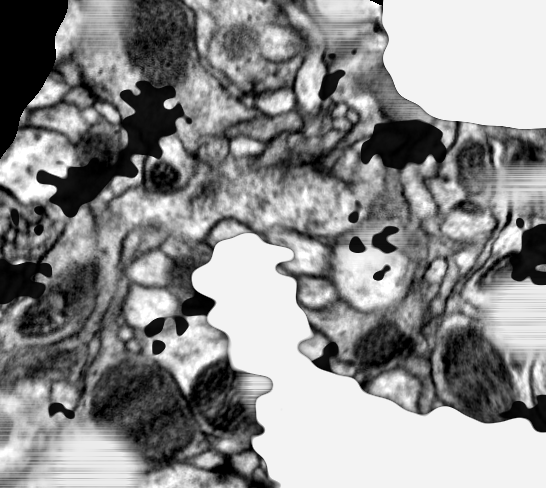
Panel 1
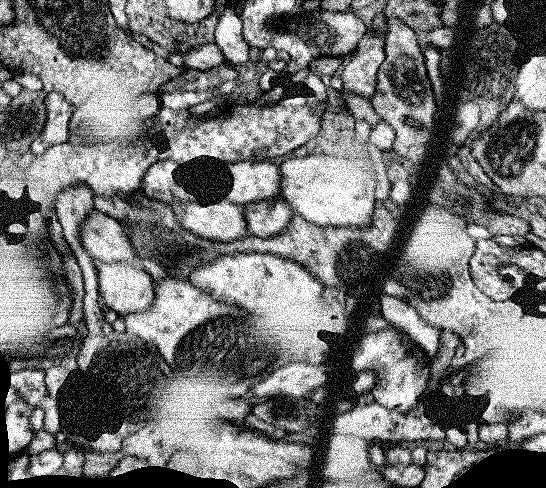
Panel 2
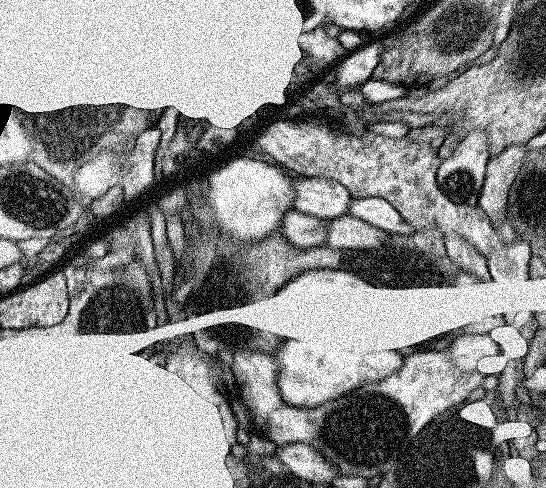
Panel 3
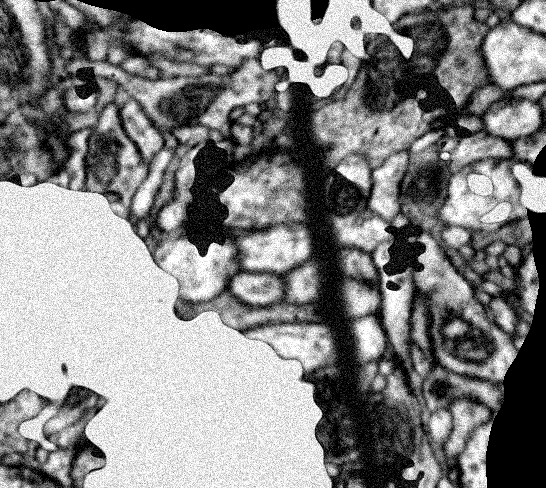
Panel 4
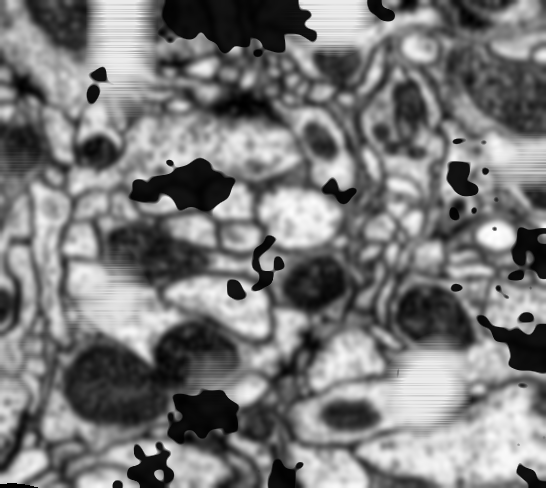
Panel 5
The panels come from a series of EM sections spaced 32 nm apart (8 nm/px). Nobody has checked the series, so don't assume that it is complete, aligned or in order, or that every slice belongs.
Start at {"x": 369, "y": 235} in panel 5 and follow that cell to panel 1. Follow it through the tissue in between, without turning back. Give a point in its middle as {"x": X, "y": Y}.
{"x": 437, "y": 270}

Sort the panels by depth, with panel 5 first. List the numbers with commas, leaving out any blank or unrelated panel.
5, 3, 4, 1, 2

